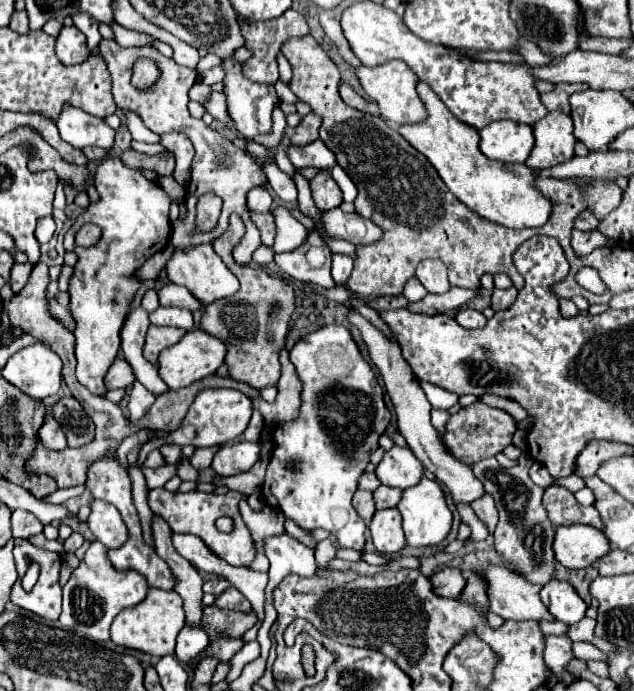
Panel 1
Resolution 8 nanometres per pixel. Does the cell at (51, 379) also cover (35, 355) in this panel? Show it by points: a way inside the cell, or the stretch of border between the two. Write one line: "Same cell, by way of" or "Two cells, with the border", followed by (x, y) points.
Same cell, by way of (50, 379)

